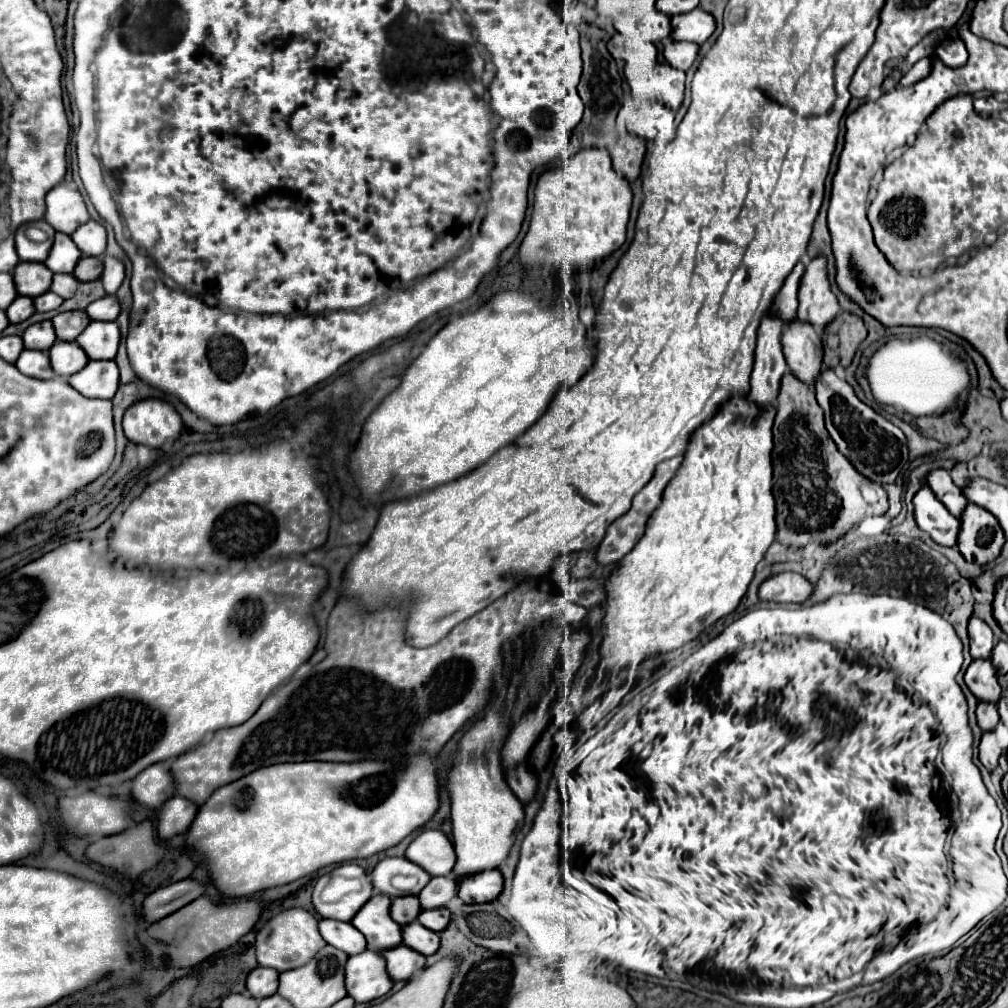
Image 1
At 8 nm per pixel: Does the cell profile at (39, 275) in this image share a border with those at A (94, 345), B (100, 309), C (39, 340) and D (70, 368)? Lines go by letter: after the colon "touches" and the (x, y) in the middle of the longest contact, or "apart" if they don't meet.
A: apart
B: apart
C: apart
D: apart

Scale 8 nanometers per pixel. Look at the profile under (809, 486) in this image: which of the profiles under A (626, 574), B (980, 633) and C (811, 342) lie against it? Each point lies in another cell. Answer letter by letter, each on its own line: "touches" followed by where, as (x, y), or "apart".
A: touches (771, 475)
B: apart
C: touches (799, 380)

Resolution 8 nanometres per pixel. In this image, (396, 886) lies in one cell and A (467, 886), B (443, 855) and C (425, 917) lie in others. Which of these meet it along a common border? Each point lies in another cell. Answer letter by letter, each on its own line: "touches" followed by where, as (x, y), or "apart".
A: apart
B: touches (419, 865)
C: apart

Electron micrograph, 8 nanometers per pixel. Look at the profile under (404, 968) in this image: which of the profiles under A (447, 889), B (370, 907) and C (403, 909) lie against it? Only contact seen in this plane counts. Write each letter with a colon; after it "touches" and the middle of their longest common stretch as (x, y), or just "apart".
A: apart
B: touches (391, 948)
C: apart

